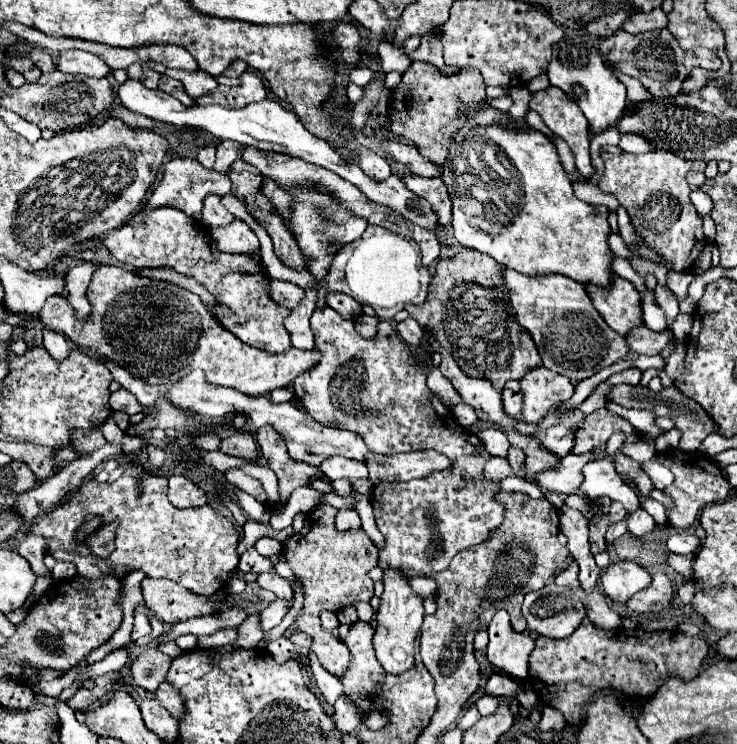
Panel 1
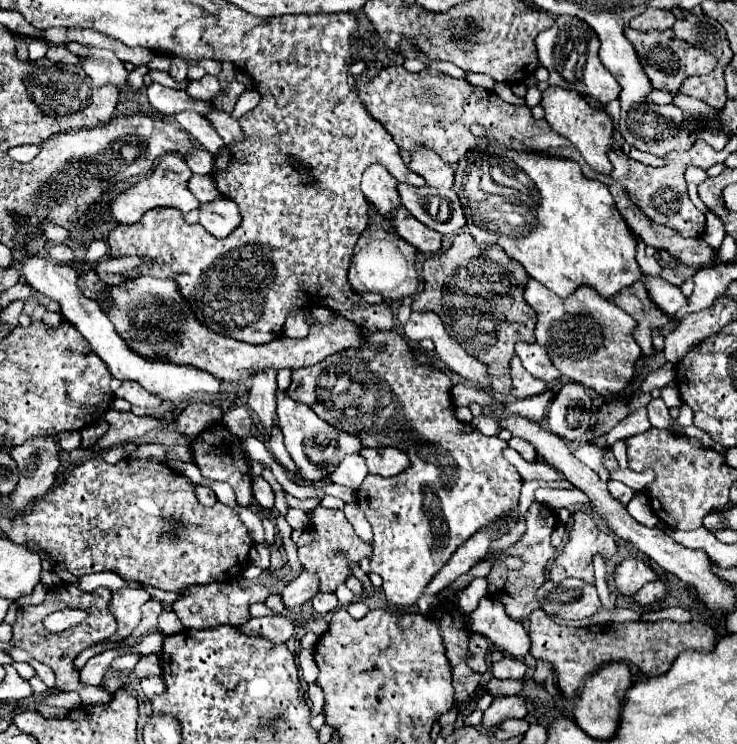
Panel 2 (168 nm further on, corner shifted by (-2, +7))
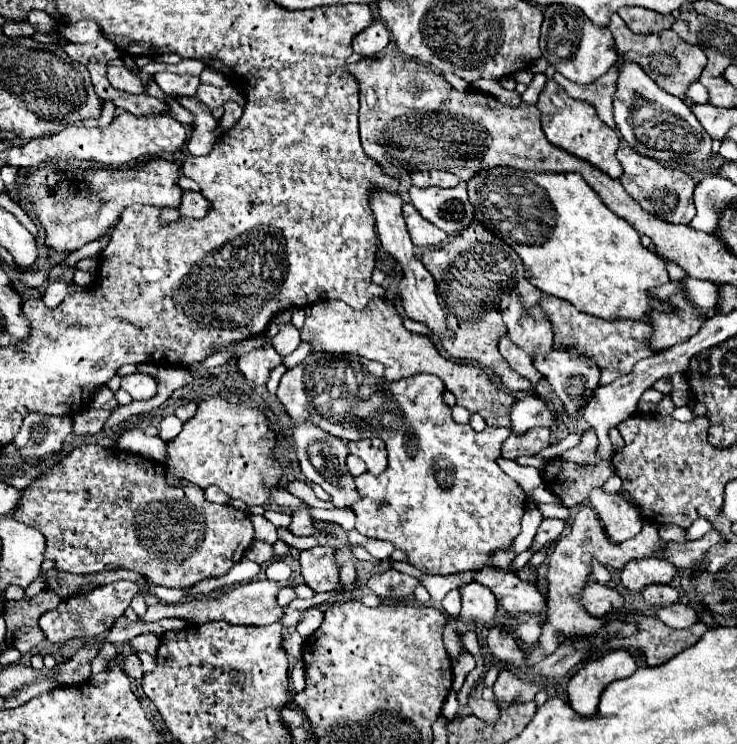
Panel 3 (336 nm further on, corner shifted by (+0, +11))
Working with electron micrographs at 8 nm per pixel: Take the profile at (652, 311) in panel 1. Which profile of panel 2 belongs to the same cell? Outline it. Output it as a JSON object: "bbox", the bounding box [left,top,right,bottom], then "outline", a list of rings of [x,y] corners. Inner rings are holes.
{"bbox":[642,275,688,315],"outline":[[[646,275],[646,277],[642,277],[642,283],[648,289],[652,301],[668,315],[674,315],[678,309],[688,305],[688,297],[680,291],[680,287],[670,285],[660,277]]]}

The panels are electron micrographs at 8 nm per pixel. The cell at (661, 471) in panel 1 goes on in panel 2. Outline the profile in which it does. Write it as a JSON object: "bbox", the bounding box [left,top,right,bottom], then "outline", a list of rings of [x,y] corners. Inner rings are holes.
{"bbox":[610,467,654,491],"outline":[[[618,467],[614,471],[610,471],[610,479],[616,479],[616,481],[622,481],[626,483],[628,487],[632,487],[634,491],[642,491],[642,485],[650,483],[654,477],[654,473],[648,469],[648,471],[642,471],[642,473],[634,473],[630,469],[624,469],[624,467]]]}

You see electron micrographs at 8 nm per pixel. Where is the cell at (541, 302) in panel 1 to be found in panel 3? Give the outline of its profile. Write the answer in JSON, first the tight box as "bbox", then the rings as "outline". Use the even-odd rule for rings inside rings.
{"bbox":[540,295,654,385],"outline":[[[544,295],[540,301],[540,307],[552,321],[554,329],[554,349],[556,351],[568,351],[572,347],[578,349],[582,357],[588,357],[590,361],[596,363],[600,369],[600,385],[608,385],[614,379],[626,375],[632,371],[632,367],[644,359],[654,355],[648,349],[648,339],[652,335],[652,325],[648,321],[632,321],[632,319],[600,319],[594,315],[588,315],[584,311],[578,311],[572,303],[556,299],[552,295]]]}

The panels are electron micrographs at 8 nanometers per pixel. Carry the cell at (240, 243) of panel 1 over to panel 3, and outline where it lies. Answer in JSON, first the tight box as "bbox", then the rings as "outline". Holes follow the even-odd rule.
{"bbox":[180,193,210,219],"outline":[[[184,193],[184,195],[182,195],[180,213],[182,213],[184,217],[200,219],[200,217],[206,217],[208,211],[210,211],[208,199],[204,199],[200,193]]]}

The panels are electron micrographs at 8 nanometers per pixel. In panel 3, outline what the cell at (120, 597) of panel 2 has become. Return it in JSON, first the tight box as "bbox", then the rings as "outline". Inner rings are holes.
{"bbox":[40,581,138,643],"outline":[[[115,581],[110,585],[98,587],[84,597],[66,599],[54,611],[44,613],[40,617],[40,629],[44,631],[46,638],[51,643],[74,638],[96,637],[96,635],[112,629],[114,621],[124,615],[130,601],[134,599],[134,595],[138,595],[138,587],[132,581]]]}

